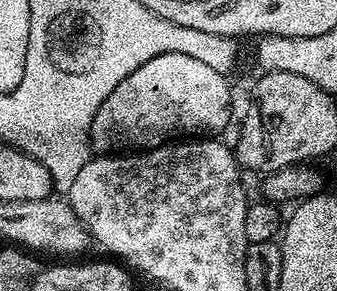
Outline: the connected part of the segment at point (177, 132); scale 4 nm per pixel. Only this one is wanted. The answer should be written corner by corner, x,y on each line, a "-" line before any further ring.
164,53
131,71
95,111
89,144
97,155
120,155
130,151
158,149
174,139
193,139
198,135
221,135
233,113
230,78
207,67
191,55

